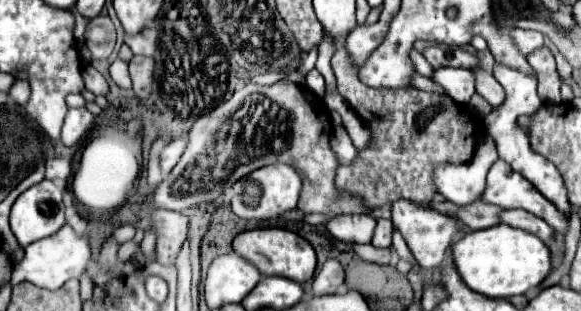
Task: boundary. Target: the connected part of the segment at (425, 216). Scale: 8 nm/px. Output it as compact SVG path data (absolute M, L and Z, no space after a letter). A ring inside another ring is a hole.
M409 200L393 202L393 226L401 232L411 254L423 268L437 268L437 264L441 264L441 260L445 258L449 244L453 244L455 236L459 234L457 220L449 220L449 216L429 212L429 208L421 208L417 204L411 204Z

